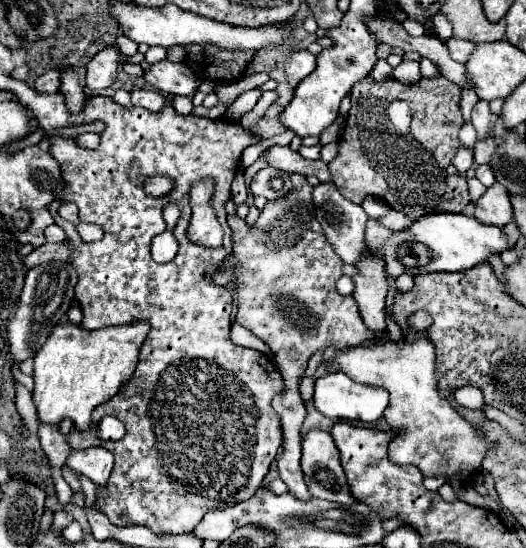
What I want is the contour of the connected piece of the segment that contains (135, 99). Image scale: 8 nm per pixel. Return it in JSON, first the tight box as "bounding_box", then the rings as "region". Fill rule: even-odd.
{"bounding_box":[132,90,166,112],"region":[[[132,90],[132,104],[142,106],[150,112],[160,112],[164,110],[166,100],[162,98],[162,94],[152,92],[152,90]]]}

